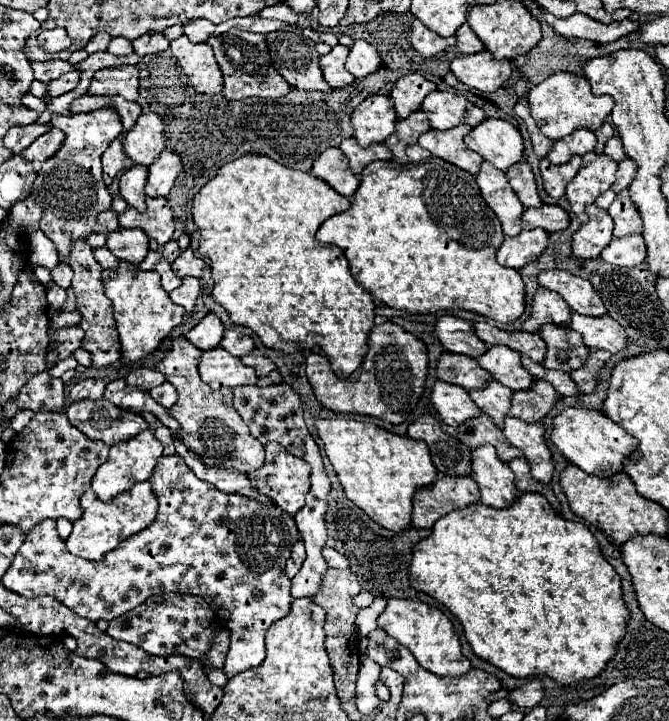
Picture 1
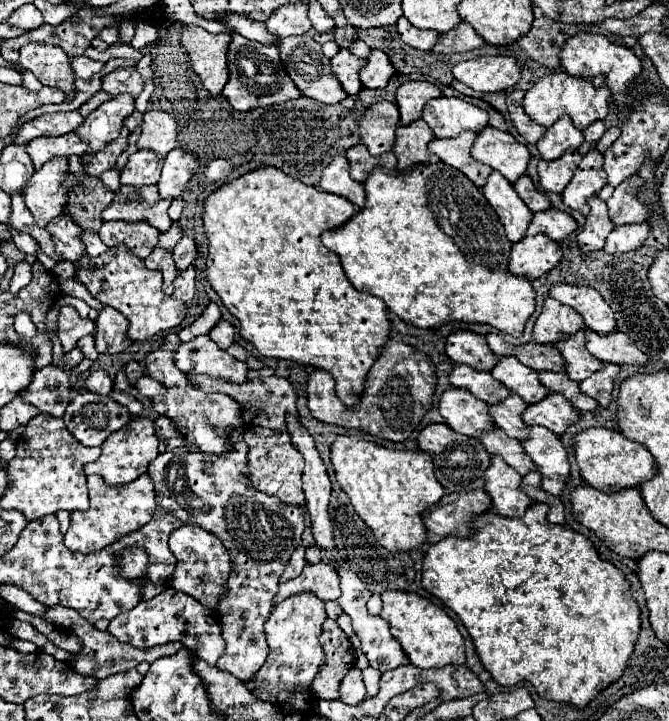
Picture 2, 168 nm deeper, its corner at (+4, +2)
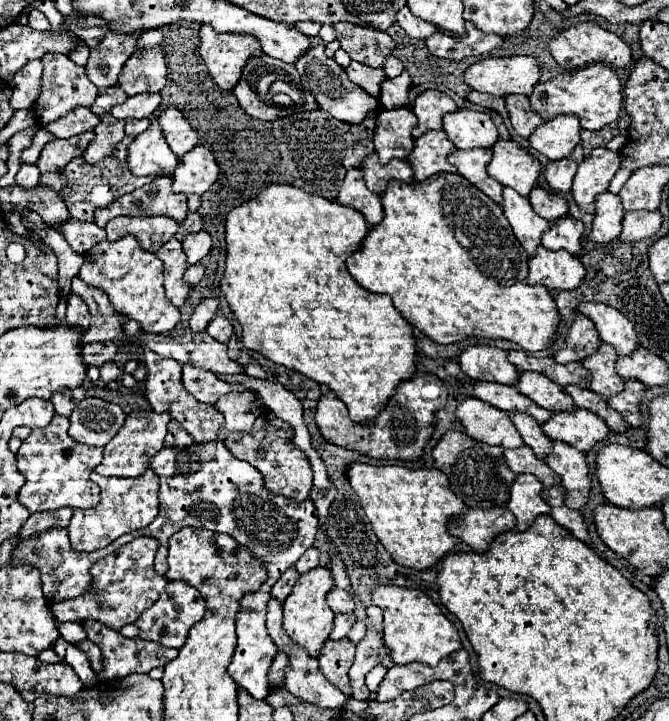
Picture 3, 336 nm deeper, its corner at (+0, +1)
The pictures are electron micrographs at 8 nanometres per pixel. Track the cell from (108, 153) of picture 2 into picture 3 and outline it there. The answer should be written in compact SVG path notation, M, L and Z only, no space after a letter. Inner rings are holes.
M110 114L100 118L100 124L94 128L96 138L86 148L84 156L86 162L102 162L102 158L112 156L116 144L126 136L124 134L124 120L114 120Z

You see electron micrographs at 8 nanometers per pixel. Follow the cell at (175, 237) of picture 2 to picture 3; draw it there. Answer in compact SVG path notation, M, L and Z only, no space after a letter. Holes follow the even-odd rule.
M190 212L184 222L180 224L178 232L176 232L176 238L182 242L186 238L186 234L192 234L192 232L198 232L202 228L202 218L196 214L196 212Z

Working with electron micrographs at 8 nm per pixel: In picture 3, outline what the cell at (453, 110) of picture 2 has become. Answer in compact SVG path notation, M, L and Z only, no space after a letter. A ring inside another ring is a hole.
M456 110L444 114L442 128L456 148L492 148L498 140L498 130L486 112Z

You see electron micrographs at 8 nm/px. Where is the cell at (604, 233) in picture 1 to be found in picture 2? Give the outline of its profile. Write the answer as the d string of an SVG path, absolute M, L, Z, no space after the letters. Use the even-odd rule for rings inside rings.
M590 197L588 205L590 205L590 213L586 217L586 225L584 225L582 233L578 235L578 245L584 253L602 249L608 233L614 229L614 223L608 217L606 201L602 201L598 197Z

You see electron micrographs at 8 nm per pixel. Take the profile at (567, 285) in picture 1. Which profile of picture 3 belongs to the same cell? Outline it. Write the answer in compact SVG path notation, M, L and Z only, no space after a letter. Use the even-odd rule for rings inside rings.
M578 302L576 310L594 322L600 338L606 344L614 346L614 350L618 350L618 354L622 354L622 356L630 354L640 346L634 324L624 314L614 310L612 306L606 306L600 302L594 302L594 304Z

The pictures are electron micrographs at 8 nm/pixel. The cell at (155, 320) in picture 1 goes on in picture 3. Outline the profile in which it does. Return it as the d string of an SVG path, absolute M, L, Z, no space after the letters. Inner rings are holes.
M124 236L118 242L100 242L86 256L78 272L82 282L88 286L98 286L114 304L114 310L136 320L144 332L164 334L170 332L180 322L180 308L174 306L164 294L162 262L156 254L140 248L134 236Z

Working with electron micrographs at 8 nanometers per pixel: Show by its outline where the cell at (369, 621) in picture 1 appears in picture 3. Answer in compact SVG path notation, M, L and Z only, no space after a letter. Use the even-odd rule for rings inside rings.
M368 606L366 636L356 644L355 658L350 667L352 698L366 700L370 696L364 676L378 664L378 650L383 645L383 612L378 606Z

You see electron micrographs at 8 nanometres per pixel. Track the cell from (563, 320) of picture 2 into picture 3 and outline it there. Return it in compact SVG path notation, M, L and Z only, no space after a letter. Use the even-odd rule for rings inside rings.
M576 314L572 326L564 334L564 344L554 352L554 360L560 364L584 360L590 356L600 344L600 336L596 326L584 314Z

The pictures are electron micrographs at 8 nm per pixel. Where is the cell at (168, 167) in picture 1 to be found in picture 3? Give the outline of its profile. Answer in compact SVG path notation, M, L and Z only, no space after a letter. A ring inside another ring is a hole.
M196 146L186 152L174 170L174 192L204 194L218 178L218 166L212 152L204 146Z

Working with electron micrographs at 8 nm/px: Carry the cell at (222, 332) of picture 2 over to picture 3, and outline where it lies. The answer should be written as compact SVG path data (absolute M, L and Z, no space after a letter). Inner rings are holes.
M218 316L218 318L214 318L214 320L208 324L206 332L208 332L214 340L218 340L218 342L222 342L222 344L228 344L230 336L234 334L234 328L232 328L232 324L230 324L224 316Z

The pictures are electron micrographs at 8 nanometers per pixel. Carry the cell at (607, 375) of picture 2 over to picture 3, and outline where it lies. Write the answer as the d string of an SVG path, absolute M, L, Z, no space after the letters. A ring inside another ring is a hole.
M626 380L626 386L622 392L610 396L606 402L630 424L630 426L640 426L640 398L644 394L646 386L638 380Z

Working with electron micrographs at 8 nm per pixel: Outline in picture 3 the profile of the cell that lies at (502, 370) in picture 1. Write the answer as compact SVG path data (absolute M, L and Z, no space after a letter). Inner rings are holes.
M520 372L518 382L514 384L522 394L526 394L532 402L536 402L538 406L550 410L550 412L558 412L558 410L574 410L574 402L572 398L554 382L550 382L550 378L542 378L542 374L534 374L534 372Z

